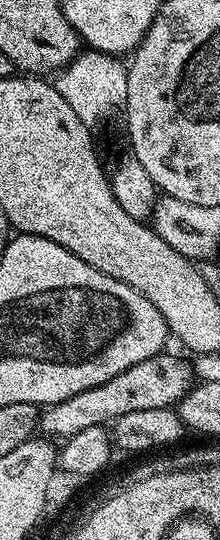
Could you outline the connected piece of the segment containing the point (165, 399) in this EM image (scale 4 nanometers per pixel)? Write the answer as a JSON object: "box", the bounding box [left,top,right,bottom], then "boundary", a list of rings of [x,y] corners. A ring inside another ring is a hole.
{"box":[39,351,195,439],"boundary":[[[162,351],[151,359],[143,359],[143,363],[127,367],[119,375],[107,379],[107,383],[96,385],[79,395],[71,395],[71,399],[42,408],[39,413],[40,432],[49,439],[68,439],[87,427],[108,426],[123,415],[131,415],[131,411],[155,411],[176,406],[193,388],[195,369],[190,362],[188,365],[183,358],[169,352]]]}

